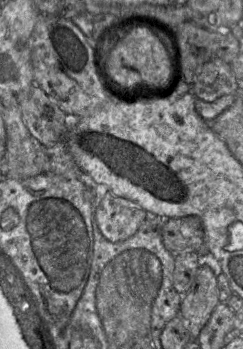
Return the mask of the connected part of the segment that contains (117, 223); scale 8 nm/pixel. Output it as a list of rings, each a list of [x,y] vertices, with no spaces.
[[[107,191],[95,210],[95,220],[101,234],[116,243],[133,236],[148,217],[135,202]]]

